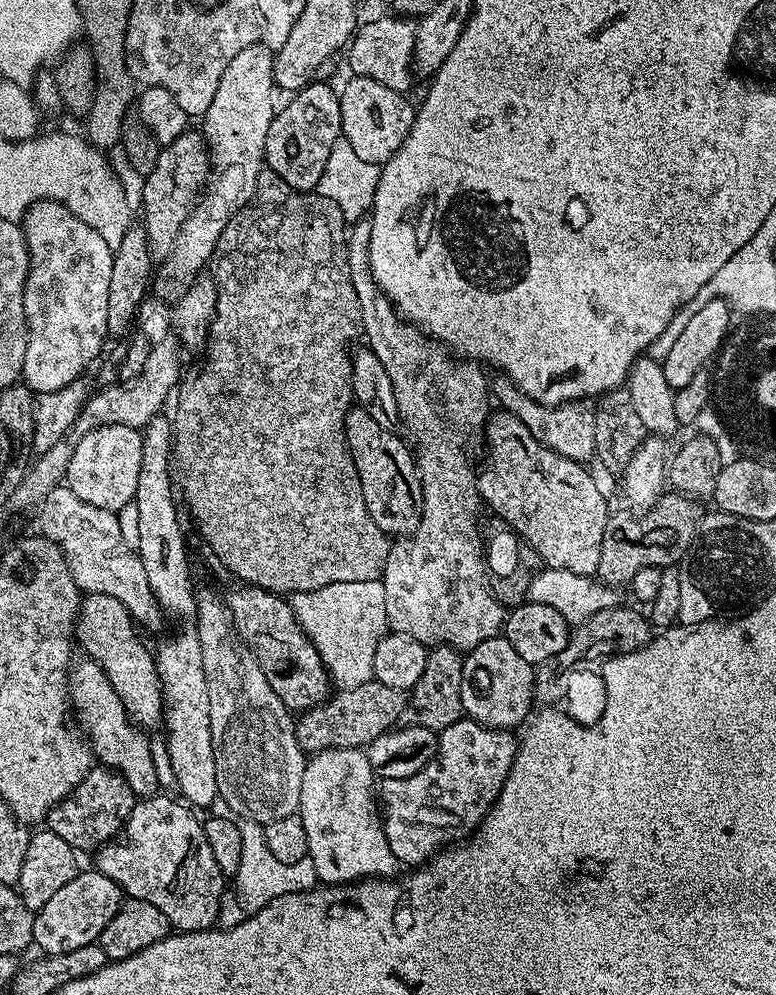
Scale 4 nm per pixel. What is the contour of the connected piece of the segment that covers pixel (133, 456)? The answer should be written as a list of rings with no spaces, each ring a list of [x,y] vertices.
[[[116,424],[98,426],[73,443],[73,454],[66,471],[66,487],[74,490],[82,502],[119,514],[126,505],[135,501],[141,466],[141,429]]]

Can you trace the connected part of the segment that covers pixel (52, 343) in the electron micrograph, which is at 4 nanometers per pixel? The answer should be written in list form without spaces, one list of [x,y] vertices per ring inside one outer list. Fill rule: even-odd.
[[[39,200],[37,204],[30,205],[22,217],[22,227],[28,247],[28,277],[24,287],[28,341],[22,380],[33,393],[53,392],[70,386],[79,376],[85,375],[97,363],[106,347],[109,339],[106,298],[110,294],[114,250],[106,246],[102,234],[86,226],[86,222],[78,219],[65,204],[59,204],[57,200]]]

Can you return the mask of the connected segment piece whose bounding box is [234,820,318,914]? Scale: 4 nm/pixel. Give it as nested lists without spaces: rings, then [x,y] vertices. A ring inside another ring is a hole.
[[[246,820],[240,824],[242,834],[242,862],[238,866],[234,877],[234,893],[245,914],[251,914],[262,910],[274,898],[282,898],[282,894],[294,894],[295,892],[309,892],[317,887],[314,862],[309,856],[303,856],[298,862],[287,864],[278,862],[274,854],[270,854],[270,846],[266,846],[266,834],[263,824],[255,824],[253,820]]]

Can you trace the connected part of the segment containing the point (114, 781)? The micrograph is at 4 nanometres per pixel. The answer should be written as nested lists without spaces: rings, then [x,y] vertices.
[[[94,766],[86,778],[74,786],[72,793],[48,811],[47,831],[58,834],[58,838],[76,849],[77,853],[95,853],[105,844],[113,843],[123,833],[137,799],[130,786],[120,777],[119,771]]]

